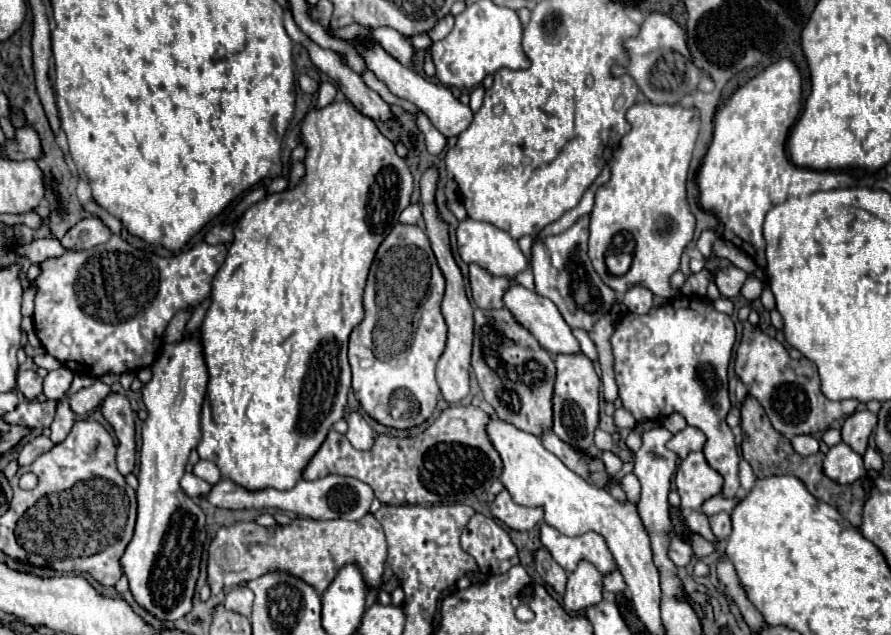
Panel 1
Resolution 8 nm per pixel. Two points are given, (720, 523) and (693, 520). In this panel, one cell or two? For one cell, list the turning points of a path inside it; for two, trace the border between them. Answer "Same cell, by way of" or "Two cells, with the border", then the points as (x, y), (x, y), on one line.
Two cells, with the border (709, 516), (710, 527), (712, 528), (712, 531), (714, 532), (714, 535), (718, 538), (719, 542)

